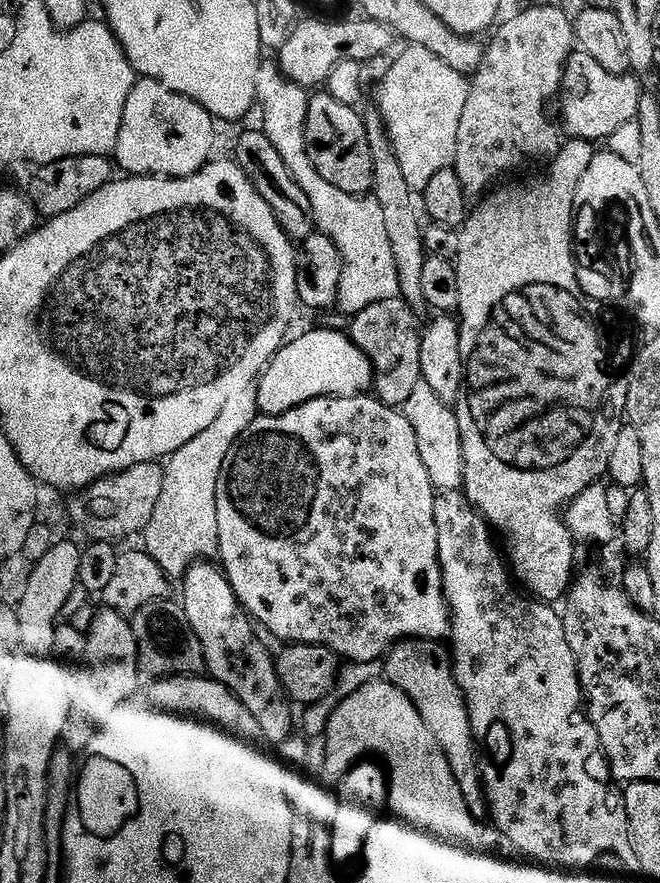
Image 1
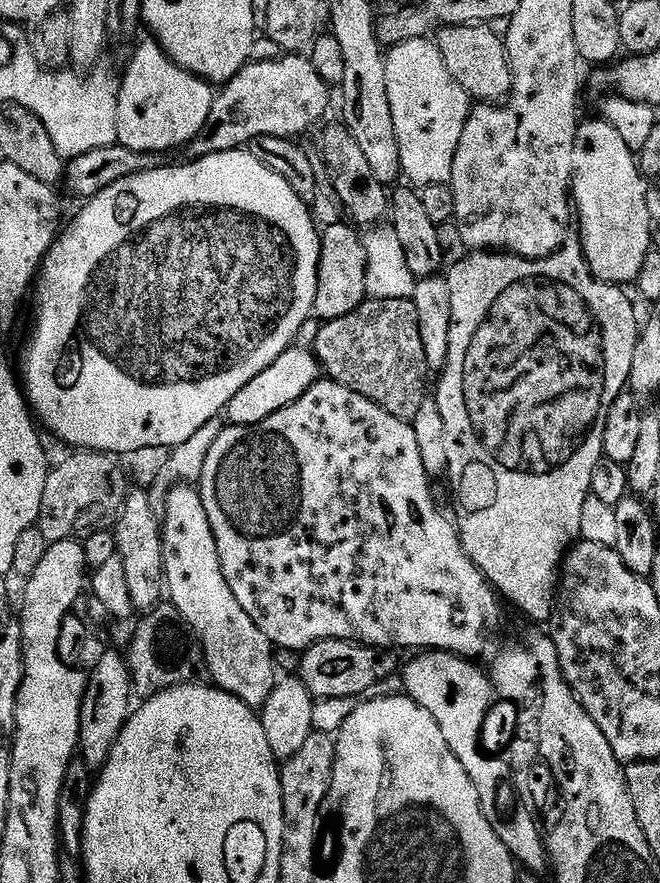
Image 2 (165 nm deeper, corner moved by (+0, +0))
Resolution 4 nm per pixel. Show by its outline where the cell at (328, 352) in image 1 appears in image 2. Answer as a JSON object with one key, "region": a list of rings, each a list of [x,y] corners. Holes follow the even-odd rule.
{"region":[[[293,346],[285,350],[271,366],[262,370],[262,374],[258,374],[258,378],[246,382],[246,386],[242,386],[238,394],[234,394],[234,398],[226,409],[226,420],[229,425],[262,422],[270,418],[270,414],[302,398],[306,390],[316,385],[317,380],[322,376],[320,361],[316,359],[315,351],[308,349],[307,352],[306,349],[300,347]]]}

